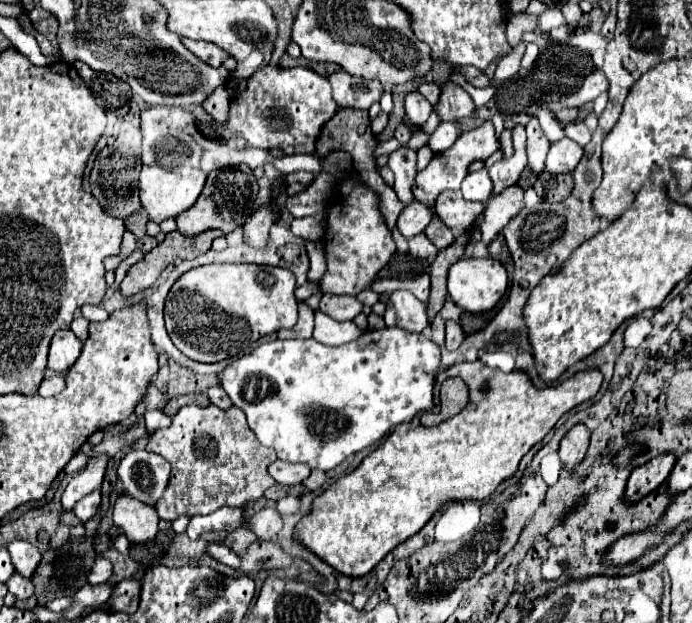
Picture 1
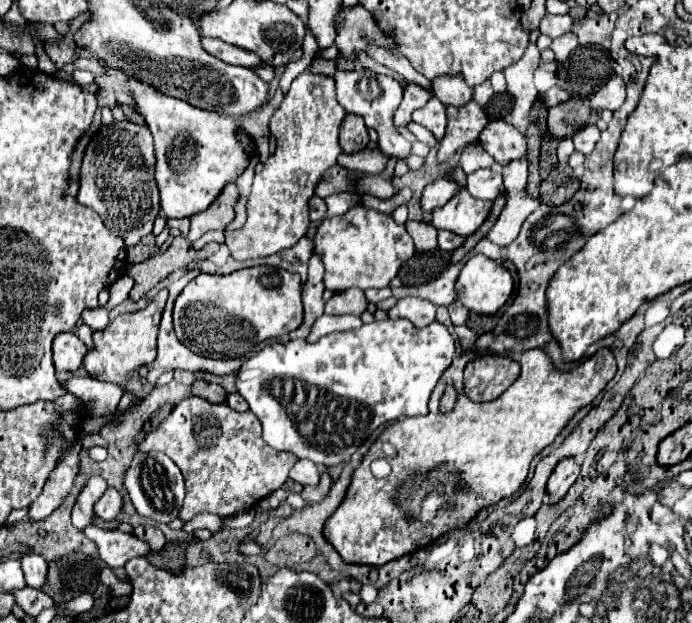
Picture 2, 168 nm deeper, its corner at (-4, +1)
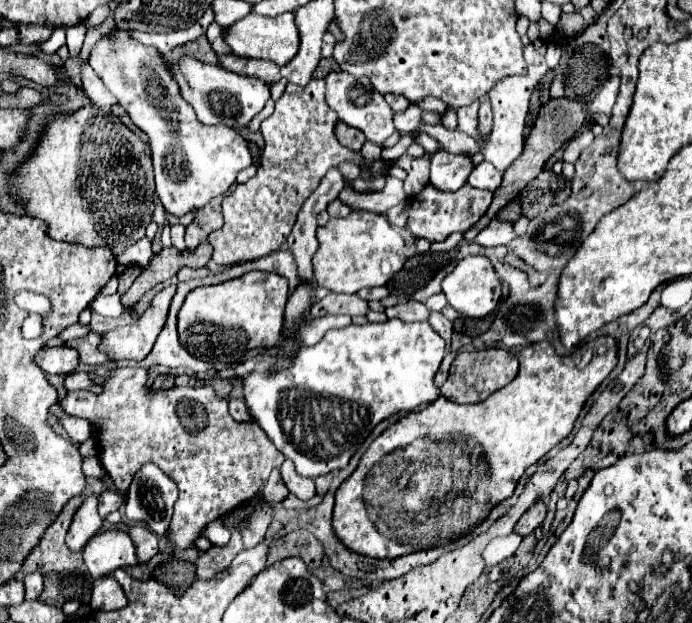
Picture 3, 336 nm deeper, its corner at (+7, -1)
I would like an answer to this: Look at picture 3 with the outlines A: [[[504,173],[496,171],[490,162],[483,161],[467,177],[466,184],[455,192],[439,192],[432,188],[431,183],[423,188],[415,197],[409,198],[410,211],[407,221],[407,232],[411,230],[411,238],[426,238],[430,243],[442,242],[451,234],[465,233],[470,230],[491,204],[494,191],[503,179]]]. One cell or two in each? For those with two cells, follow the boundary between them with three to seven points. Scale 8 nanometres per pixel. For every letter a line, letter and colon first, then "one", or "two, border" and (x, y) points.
A: two, border (466, 183), (472, 187), (493, 192)

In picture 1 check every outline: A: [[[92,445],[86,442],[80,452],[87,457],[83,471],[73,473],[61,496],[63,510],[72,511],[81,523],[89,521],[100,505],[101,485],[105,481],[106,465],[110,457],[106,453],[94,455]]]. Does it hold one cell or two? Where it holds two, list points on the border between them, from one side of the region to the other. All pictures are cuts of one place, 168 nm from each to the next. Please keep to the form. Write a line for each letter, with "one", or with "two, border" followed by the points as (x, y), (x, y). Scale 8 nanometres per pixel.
A: two, border (99, 490), (96, 489), (86, 494), (74, 505), (72, 510)

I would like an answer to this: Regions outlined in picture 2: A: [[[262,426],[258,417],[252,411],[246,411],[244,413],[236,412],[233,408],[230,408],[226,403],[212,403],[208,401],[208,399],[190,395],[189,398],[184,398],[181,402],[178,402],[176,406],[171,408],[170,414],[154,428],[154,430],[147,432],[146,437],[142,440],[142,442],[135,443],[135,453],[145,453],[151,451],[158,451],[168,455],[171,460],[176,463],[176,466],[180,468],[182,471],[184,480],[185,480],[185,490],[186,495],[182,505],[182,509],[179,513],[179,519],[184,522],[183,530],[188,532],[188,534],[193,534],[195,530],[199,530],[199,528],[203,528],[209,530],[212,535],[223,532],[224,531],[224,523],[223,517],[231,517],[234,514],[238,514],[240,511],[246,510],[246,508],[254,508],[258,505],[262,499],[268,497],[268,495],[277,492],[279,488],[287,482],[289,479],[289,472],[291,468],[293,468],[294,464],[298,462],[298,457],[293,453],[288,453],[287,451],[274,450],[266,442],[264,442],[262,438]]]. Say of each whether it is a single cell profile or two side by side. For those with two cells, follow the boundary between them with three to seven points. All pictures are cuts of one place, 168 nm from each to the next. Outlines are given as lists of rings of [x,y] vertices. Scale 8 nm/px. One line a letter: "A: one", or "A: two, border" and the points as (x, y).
A: two, border (222, 517), (211, 512), (201, 512), (184, 523)

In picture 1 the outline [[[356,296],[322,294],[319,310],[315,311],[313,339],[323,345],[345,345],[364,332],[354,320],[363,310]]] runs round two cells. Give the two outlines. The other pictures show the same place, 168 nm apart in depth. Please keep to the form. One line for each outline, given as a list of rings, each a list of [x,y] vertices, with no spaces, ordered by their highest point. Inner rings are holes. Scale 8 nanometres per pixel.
[[[322,294],[319,310],[336,321],[353,320],[363,310],[363,303],[356,296]]]
[[[320,310],[315,311],[314,317],[313,339],[323,345],[345,345],[358,339],[364,332],[354,323],[354,320],[336,321],[336,319],[322,313]]]

